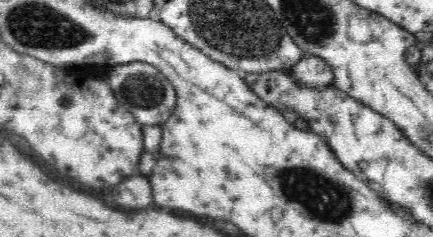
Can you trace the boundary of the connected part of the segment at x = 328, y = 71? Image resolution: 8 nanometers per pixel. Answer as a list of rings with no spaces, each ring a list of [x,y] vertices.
[[[305,56],[293,69],[288,71],[299,81],[299,85],[315,87],[331,87],[334,72],[321,58]]]

